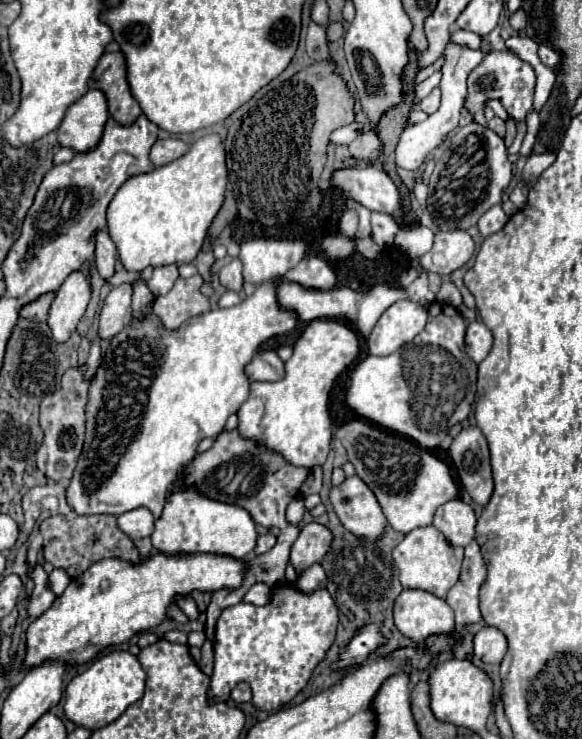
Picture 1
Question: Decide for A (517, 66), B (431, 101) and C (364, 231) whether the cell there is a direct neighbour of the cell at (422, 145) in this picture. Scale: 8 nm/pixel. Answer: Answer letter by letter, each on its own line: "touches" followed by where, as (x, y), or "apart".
A: touches (467, 79)
B: touches (439, 101)
C: apart

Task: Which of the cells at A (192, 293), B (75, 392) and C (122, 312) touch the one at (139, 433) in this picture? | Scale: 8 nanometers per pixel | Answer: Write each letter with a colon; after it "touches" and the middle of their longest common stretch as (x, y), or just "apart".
A: touches (180, 324)
B: touches (85, 430)
C: touches (132, 313)

